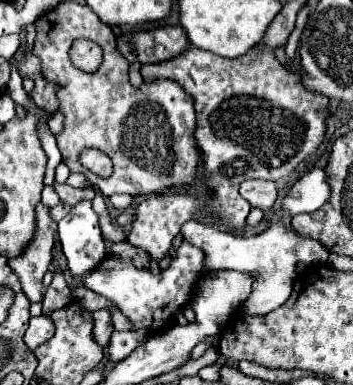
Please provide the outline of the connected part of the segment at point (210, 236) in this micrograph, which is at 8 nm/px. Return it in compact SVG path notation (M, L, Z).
M198 221L184 223L181 233L185 241L194 243L204 251L206 269L236 269L252 277L254 281L252 301L246 301L242 305L242 311L248 315L266 315L288 299L288 295L292 293L298 261L304 261L306 265L314 265L314 263L326 263L328 259L328 251L324 251L324 247L318 241L302 239L292 229L286 229L280 223L272 225L268 231L254 237L222 233L216 227L210 227Z

